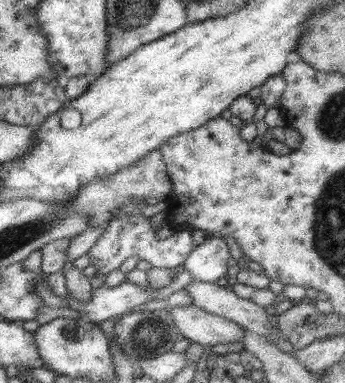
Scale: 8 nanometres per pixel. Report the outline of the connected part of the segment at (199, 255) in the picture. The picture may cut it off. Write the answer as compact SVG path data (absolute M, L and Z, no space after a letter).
M206 236L203 243L193 247L182 264L193 281L215 283L225 276L229 257L223 238Z

